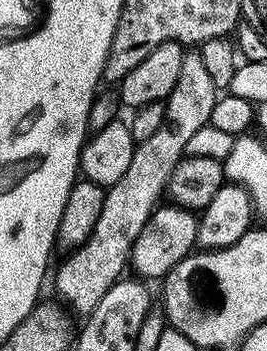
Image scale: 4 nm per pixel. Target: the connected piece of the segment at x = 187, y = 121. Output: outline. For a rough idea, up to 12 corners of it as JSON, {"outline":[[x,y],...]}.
{"outline":[[186,51],[163,124],[134,147],[99,222],[57,268],[84,318],[122,279],[219,89]]}

